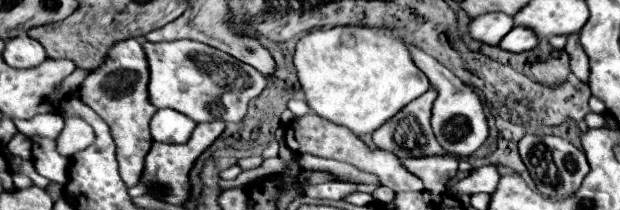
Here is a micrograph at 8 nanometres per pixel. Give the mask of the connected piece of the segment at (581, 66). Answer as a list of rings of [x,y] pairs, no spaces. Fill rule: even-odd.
[[[576,34],[568,36],[566,52],[568,52],[568,56],[570,56],[570,72],[572,72],[580,82],[586,82],[586,80],[588,80],[588,74],[590,74],[588,56],[586,56],[586,52],[580,48],[580,42],[578,42],[578,36],[576,36]]]

